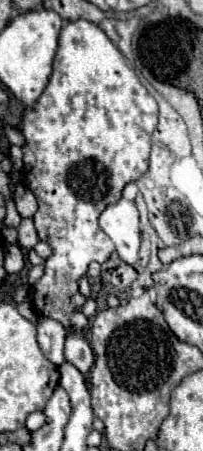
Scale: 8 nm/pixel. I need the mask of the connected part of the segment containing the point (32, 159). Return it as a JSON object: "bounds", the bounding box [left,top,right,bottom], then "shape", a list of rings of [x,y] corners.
{"bounds":[20,21,158,329],"shape":[[[66,21],[58,37],[54,69],[48,85],[40,99],[24,109],[20,123],[20,131],[26,139],[22,147],[22,179],[38,199],[38,211],[34,215],[38,237],[52,249],[52,255],[44,265],[44,277],[32,287],[32,303],[40,315],[60,321],[66,329],[70,329],[70,315],[76,311],[70,297],[78,291],[80,275],[86,275],[92,261],[104,263],[114,251],[114,243],[98,227],[98,215],[106,205],[120,199],[126,183],[136,181],[148,169],[150,139],[156,123],[158,103],[140,83],[138,75],[108,35],[92,21]]]}

